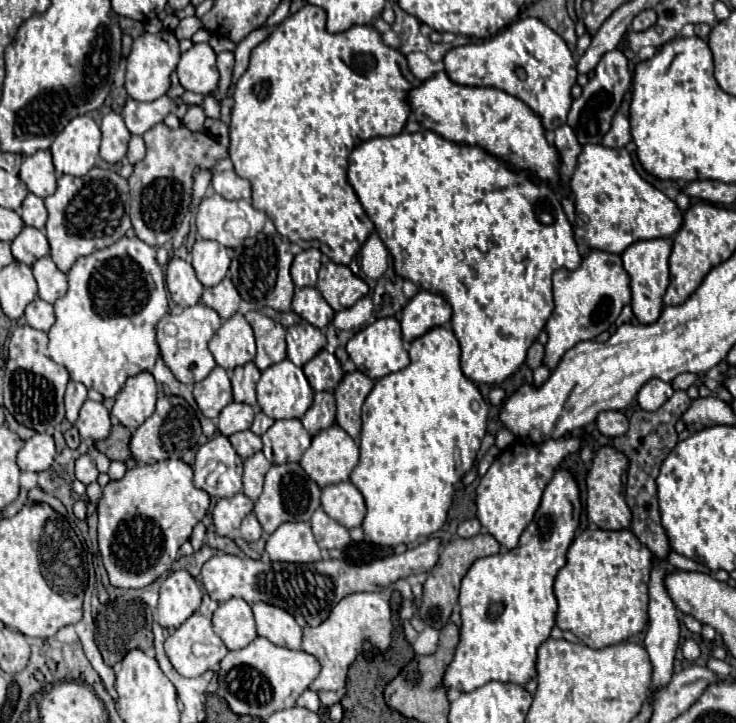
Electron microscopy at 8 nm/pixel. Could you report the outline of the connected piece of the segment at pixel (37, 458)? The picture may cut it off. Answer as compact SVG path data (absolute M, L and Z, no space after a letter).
M34 434L30 440L24 442L22 450L18 452L18 466L20 470L42 472L50 468L54 456L56 456L54 438L50 434Z

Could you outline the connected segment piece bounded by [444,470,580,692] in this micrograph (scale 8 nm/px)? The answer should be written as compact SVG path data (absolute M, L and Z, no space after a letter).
M558 470L518 548L480 558L470 566L460 586L460 644L444 674L446 688L472 692L490 680L528 684L536 676L538 648L556 624L558 602L552 586L580 524L580 512L576 514L568 494L580 494L578 482L570 470Z

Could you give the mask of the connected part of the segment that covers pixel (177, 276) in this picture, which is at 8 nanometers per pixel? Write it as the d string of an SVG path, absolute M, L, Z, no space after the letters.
M172 258L166 266L166 288L172 296L172 300L182 306L194 306L200 302L204 286L196 278L196 272L190 262L182 258Z

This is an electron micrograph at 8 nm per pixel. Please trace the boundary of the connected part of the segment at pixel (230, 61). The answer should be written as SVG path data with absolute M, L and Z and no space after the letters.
M220 52L218 54L218 70L220 70L220 86L216 98L226 98L230 92L230 76L234 68L234 56L232 52Z

